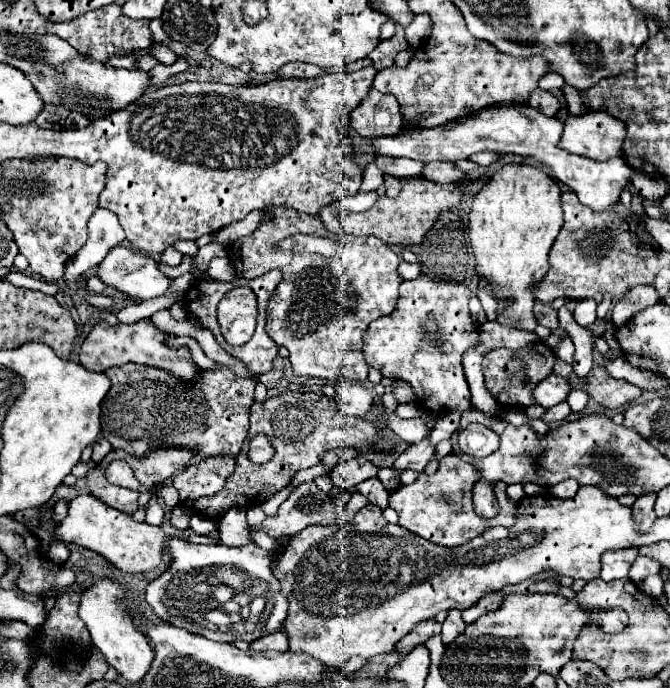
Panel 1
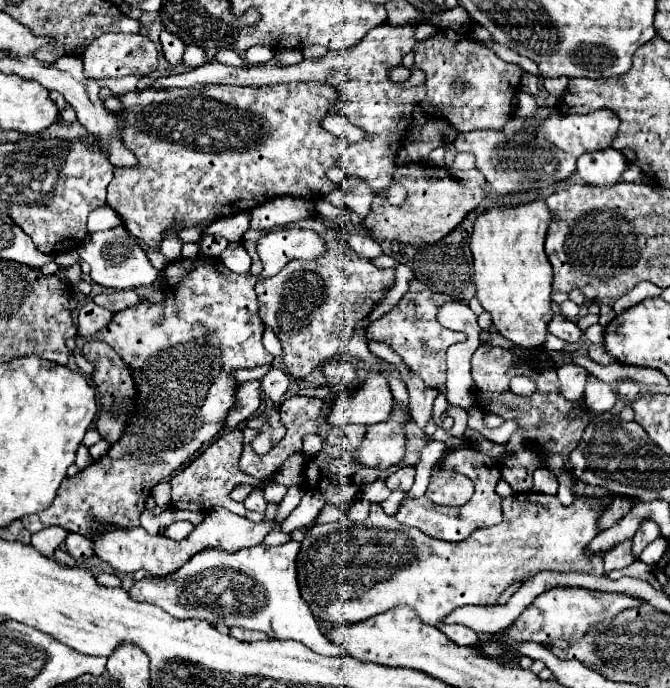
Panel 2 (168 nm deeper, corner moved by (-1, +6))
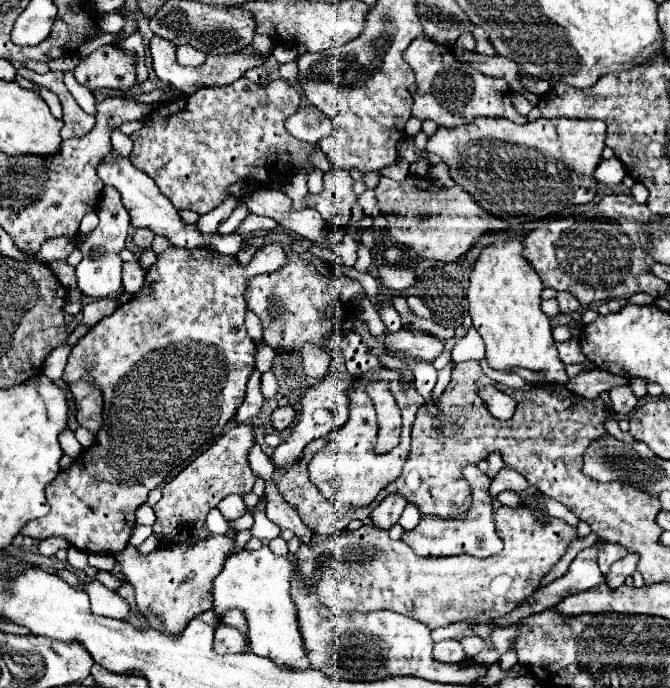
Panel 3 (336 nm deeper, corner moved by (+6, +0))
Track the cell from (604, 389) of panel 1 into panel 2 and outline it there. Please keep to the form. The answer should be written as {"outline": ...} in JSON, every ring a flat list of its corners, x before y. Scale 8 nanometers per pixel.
{"outline":[[622,381,622,383,618,383,618,397,622,401,632,403,638,397,638,393,640,393,638,383,634,383,634,381]]}

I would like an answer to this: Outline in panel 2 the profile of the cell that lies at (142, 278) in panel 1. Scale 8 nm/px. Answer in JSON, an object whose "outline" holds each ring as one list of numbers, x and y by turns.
{"outline":[[123,224,116,229,100,231,88,235,80,245,78,245,78,255,82,261,90,265,90,277,94,283,112,287,112,289,134,289,138,285,152,285,152,265,142,251,142,247,134,241,134,237,128,233]]}

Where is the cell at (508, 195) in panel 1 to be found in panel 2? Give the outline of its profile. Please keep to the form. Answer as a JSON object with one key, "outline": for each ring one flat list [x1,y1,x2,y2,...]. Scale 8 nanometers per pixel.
{"outline":[[534,201,514,209,490,209,480,215,470,237,474,257,476,299,492,315,494,329,526,351,546,343,552,311,552,265,544,253,544,237,550,213,544,201]]}

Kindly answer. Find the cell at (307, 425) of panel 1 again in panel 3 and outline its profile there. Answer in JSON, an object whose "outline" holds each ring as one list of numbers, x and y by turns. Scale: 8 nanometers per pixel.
{"outline":[[287,405,287,407,277,407,277,409,273,411,271,419,273,419,273,427,275,427,277,431,283,431,283,429,287,429,287,427,293,423,293,419,295,419,295,409,293,409,291,405]]}

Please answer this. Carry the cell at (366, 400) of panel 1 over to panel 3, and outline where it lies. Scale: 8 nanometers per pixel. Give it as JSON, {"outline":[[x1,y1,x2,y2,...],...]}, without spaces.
{"outline":[[305,347,303,353,303,369,309,377,313,379,323,379,329,373,329,365,331,365,331,357,327,355,325,349,317,349,317,347]]}

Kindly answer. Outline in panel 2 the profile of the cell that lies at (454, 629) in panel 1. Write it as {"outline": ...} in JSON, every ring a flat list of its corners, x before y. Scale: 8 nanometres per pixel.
{"outline":[[440,625,440,631,446,633,456,645,476,645,478,643,478,633,474,633,472,629,464,627,464,625]]}

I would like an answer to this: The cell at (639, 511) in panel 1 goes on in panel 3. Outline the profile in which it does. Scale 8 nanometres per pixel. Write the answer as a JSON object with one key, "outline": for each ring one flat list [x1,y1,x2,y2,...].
{"outline":[[627,553,627,557,623,557,621,561,617,561,617,563,611,567,611,571,609,571,609,575,607,575,607,585,613,587,613,589,615,589,615,587,621,587,621,585,625,583,625,579,635,573,637,563,639,563,639,557,637,557,635,553]]}

